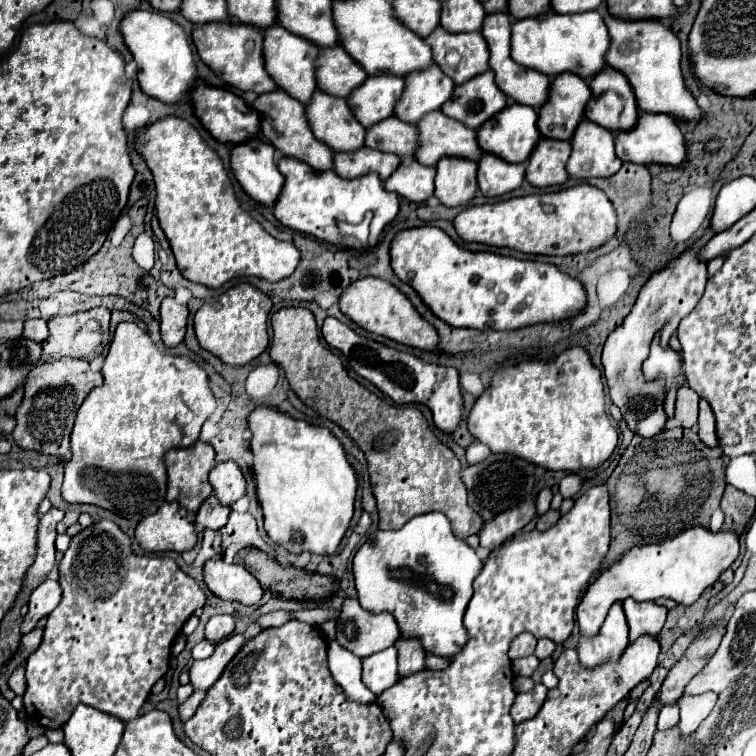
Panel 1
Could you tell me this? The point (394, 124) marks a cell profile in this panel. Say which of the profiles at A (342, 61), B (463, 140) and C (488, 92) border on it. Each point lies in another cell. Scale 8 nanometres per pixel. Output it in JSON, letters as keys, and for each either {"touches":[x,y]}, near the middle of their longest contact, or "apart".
{"A":"apart","B":{"touches":[417,139]},"C":"apart"}

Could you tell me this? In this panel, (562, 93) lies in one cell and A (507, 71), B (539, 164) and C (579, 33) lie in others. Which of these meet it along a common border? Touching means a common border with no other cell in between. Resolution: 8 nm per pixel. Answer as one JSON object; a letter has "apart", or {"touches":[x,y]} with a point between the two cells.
{"A":{"touches":[547,94]},"B":{"touches":[555,138]},"C":{"touches":[571,72]}}

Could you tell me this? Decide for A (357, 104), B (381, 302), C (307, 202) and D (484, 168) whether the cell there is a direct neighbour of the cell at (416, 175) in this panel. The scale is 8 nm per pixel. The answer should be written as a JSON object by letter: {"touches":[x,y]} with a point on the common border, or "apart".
{"A":"apart","B":"apart","C":{"touches":[390,191]},"D":"apart"}

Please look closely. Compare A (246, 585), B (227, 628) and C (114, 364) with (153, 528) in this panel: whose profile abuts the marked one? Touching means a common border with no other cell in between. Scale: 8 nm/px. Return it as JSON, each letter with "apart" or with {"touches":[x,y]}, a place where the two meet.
{"A":"apart","B":"apart","C":{"touches":[151,513]}}

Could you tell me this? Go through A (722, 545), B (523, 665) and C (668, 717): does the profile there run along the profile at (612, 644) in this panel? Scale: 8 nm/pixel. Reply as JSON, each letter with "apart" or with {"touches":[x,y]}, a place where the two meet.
{"A":{"touches":[603,620]},"B":"apart","C":"apart"}

